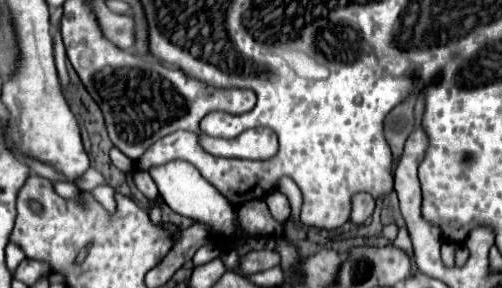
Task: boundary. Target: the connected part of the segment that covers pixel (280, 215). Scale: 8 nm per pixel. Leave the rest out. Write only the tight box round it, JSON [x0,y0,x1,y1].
[265,190,291,222]

